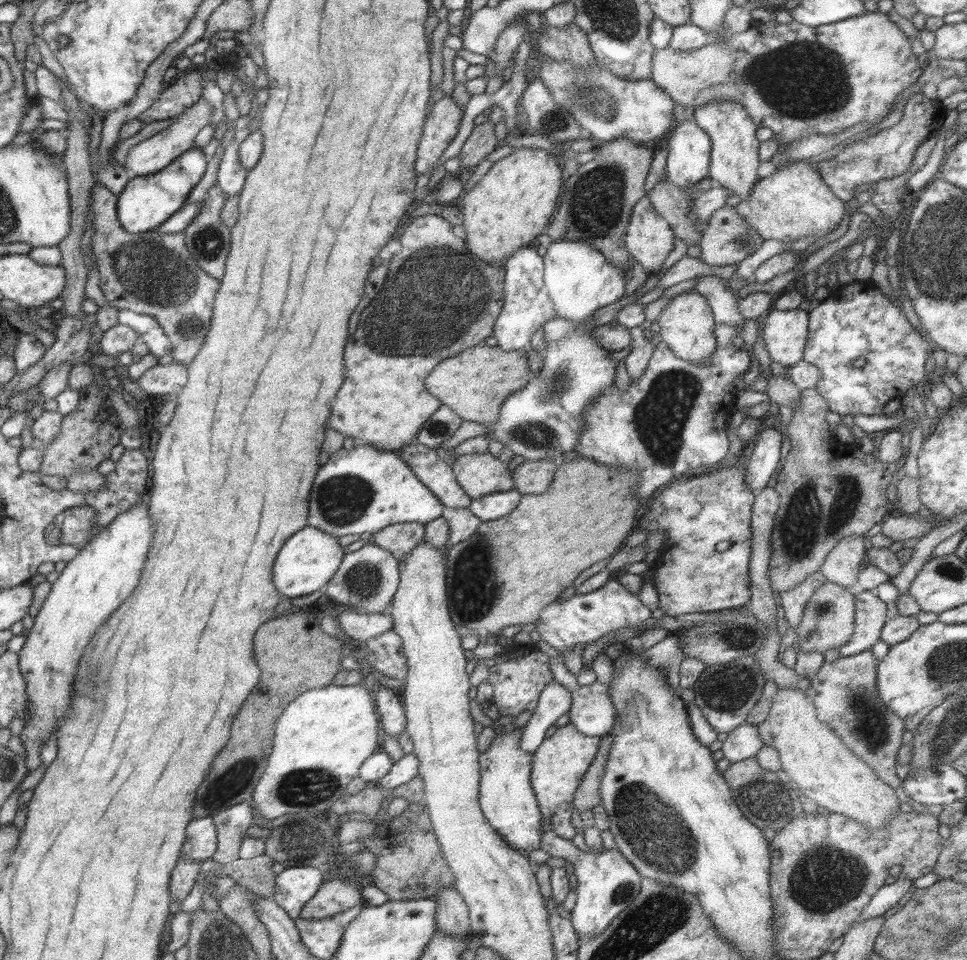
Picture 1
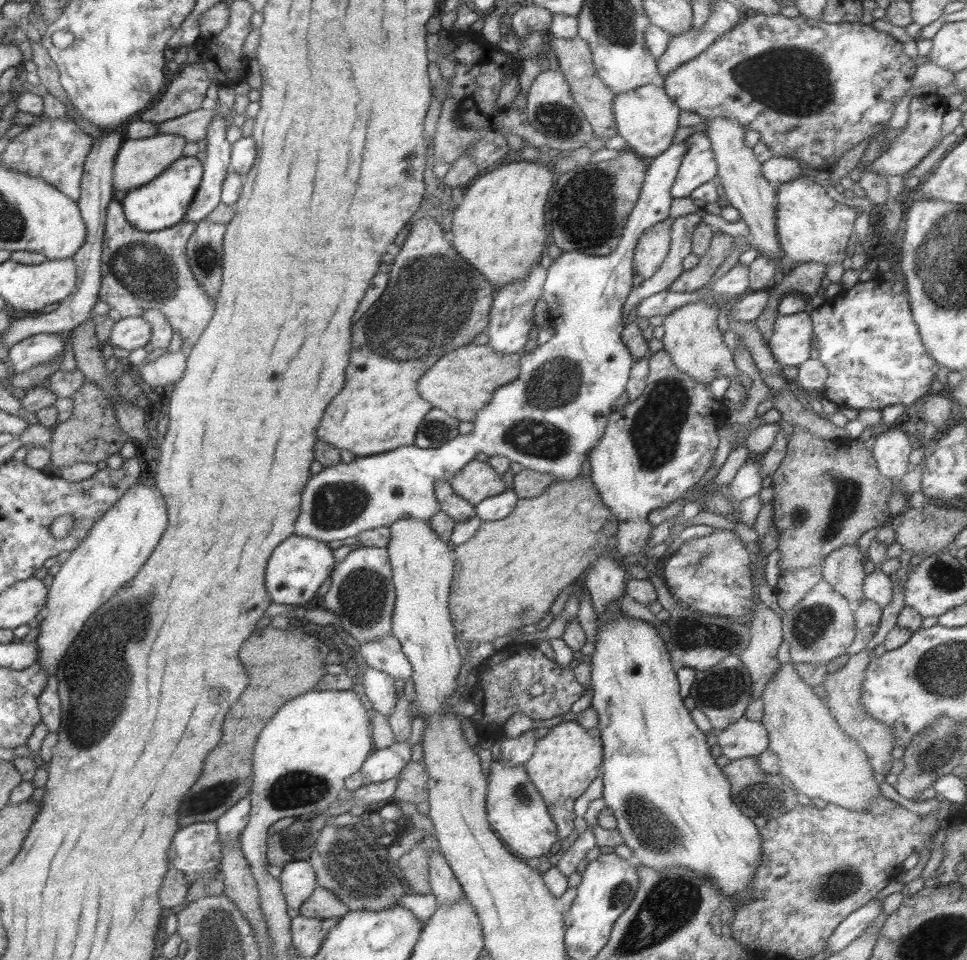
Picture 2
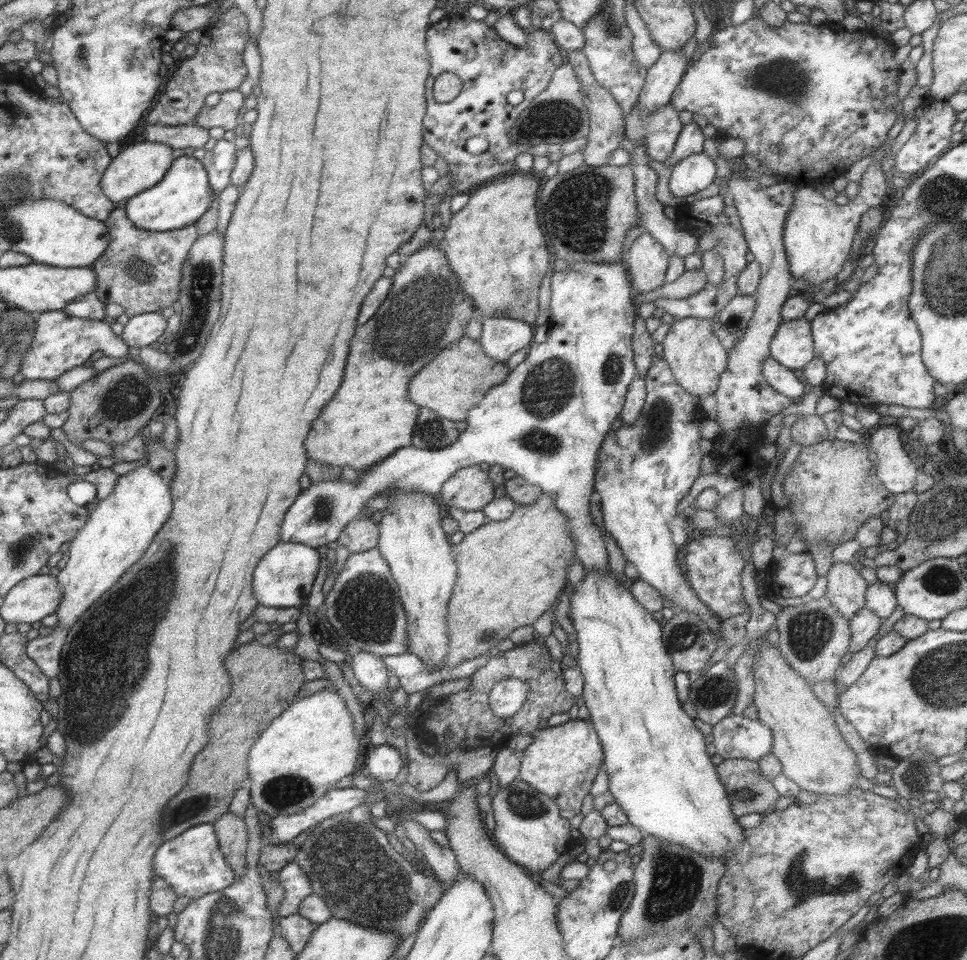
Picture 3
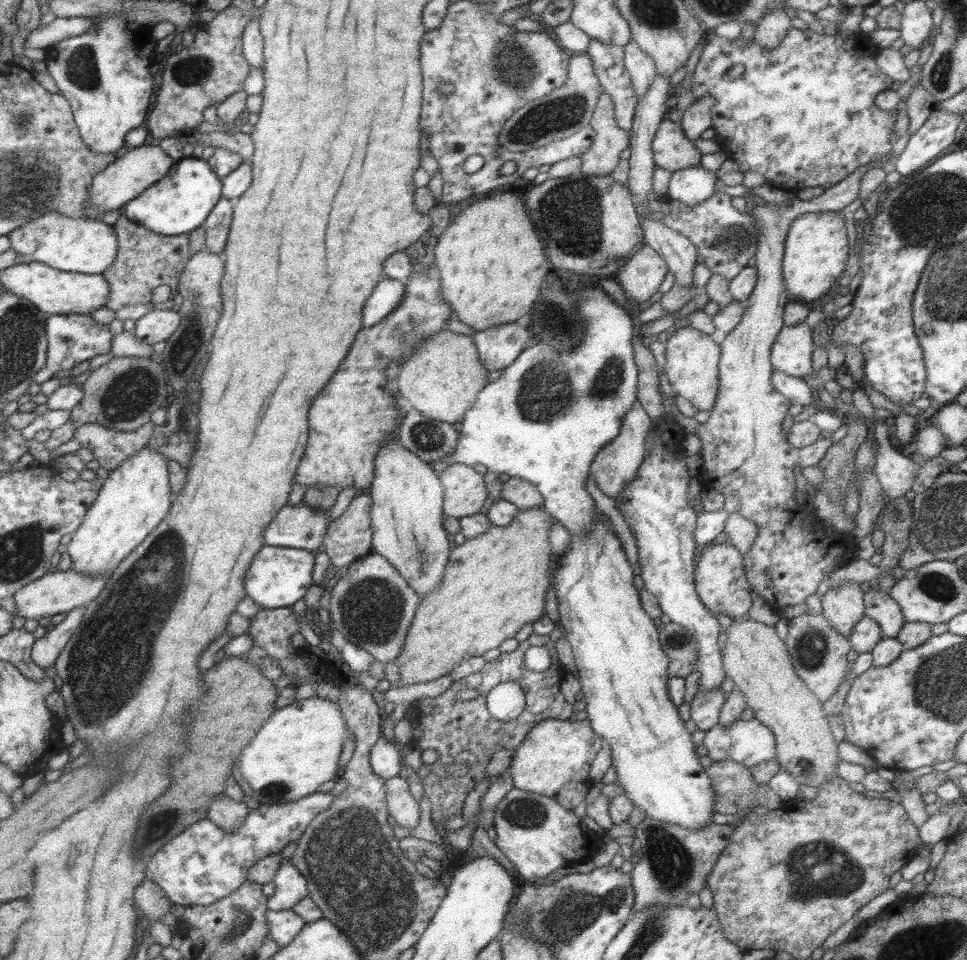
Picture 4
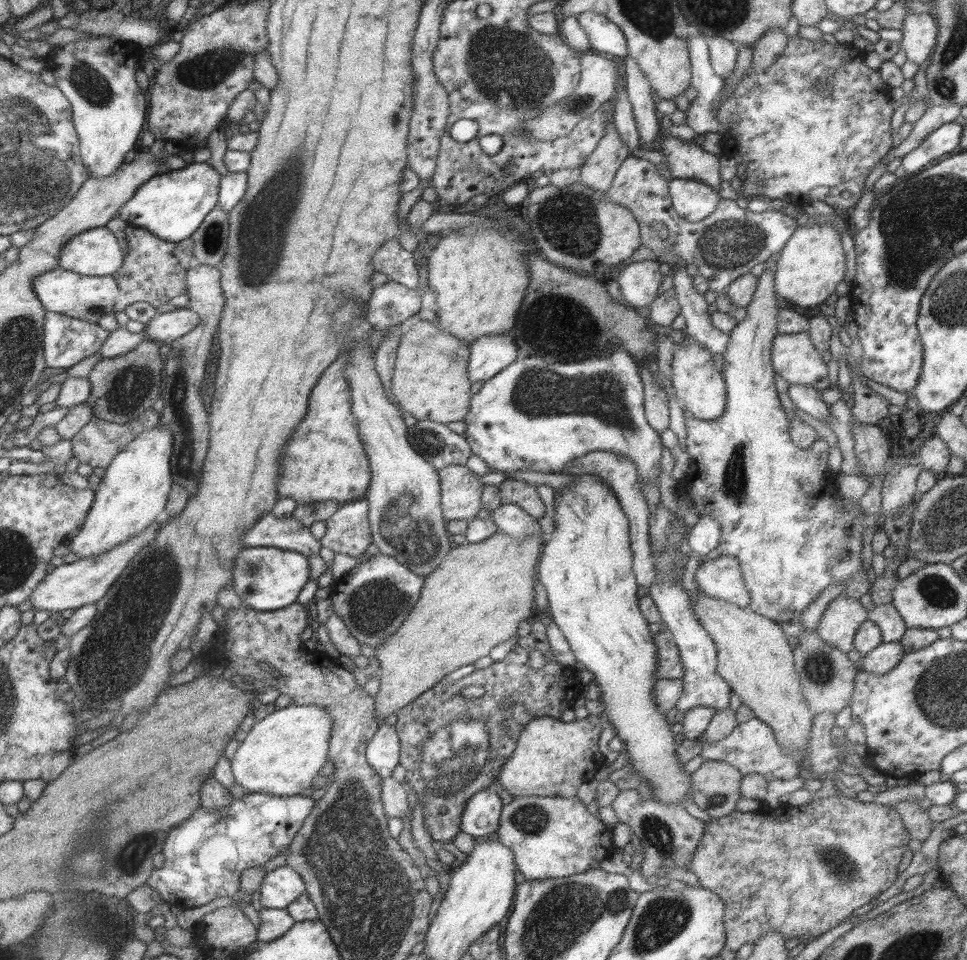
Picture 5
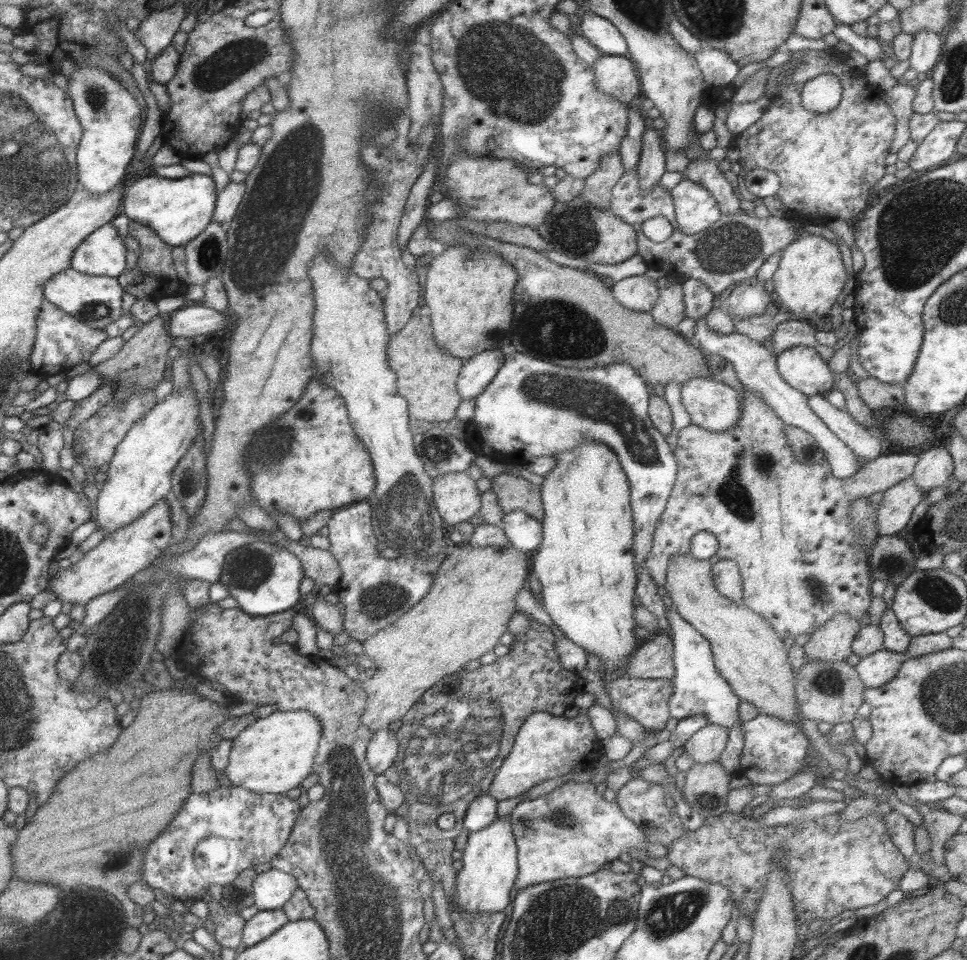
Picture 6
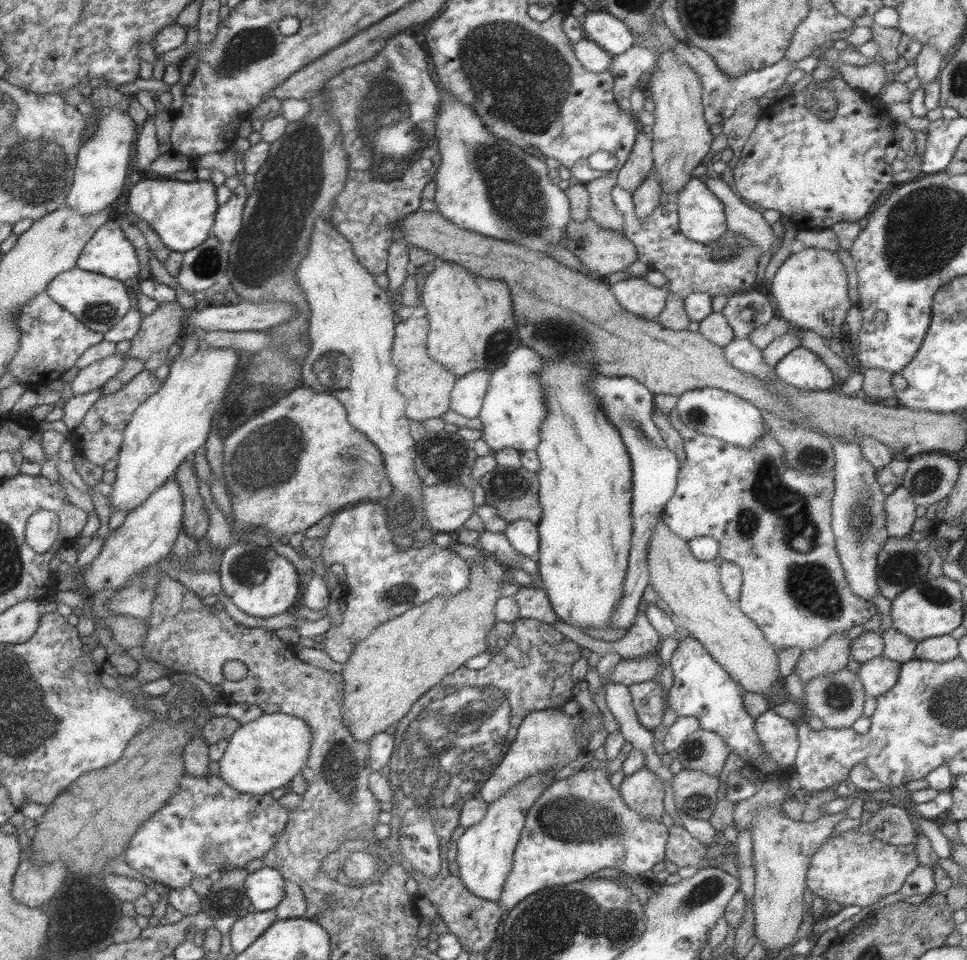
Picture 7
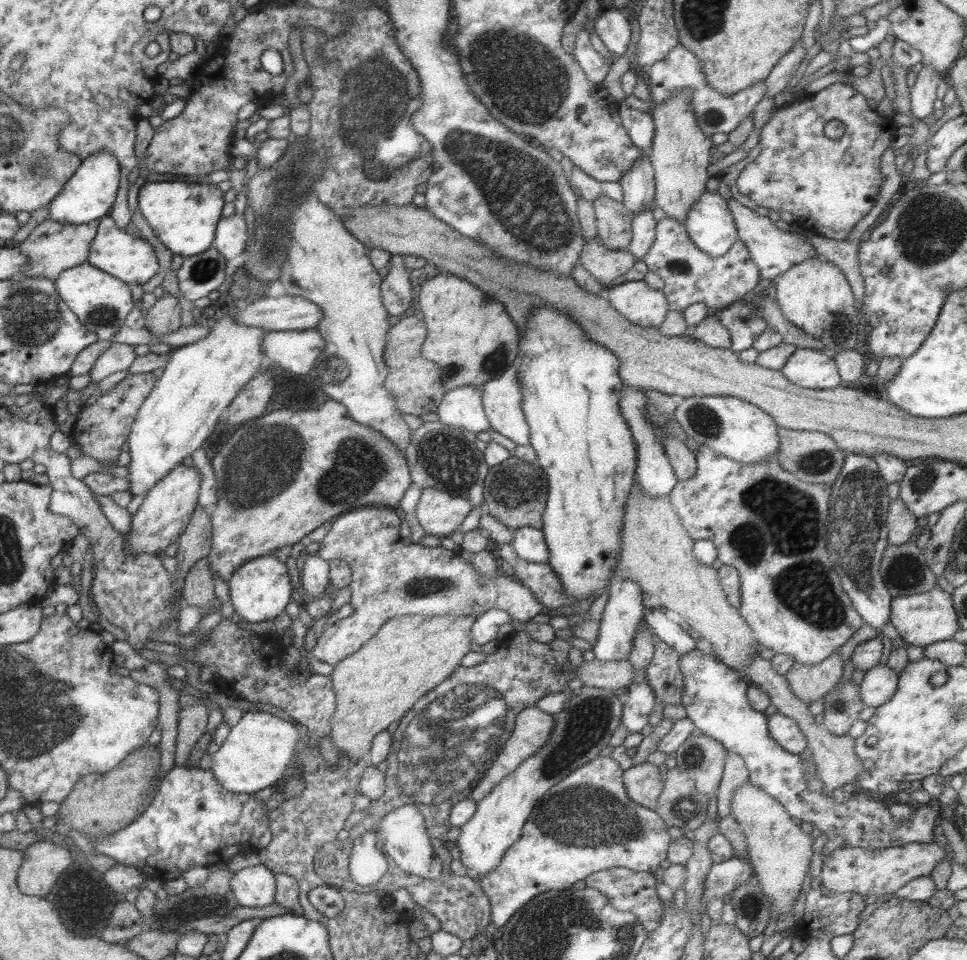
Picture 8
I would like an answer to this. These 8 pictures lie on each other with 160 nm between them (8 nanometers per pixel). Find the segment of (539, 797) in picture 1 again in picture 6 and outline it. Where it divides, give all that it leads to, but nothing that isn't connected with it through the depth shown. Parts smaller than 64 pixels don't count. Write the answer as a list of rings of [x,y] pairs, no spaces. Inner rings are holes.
[[[534,712],[519,727],[513,746],[496,770],[487,793],[495,800],[505,800],[519,796],[543,780],[565,776],[570,772],[585,771],[598,762],[603,754],[601,748],[600,740],[586,714],[578,713],[574,717],[566,718],[547,712]]]

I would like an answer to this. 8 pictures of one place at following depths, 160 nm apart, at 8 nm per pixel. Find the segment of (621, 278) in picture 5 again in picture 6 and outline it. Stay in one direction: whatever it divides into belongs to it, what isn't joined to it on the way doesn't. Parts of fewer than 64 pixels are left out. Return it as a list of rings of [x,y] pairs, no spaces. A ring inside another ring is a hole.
[[[644,273],[614,282],[611,290],[621,306],[637,312],[648,312],[658,299],[655,281]]]

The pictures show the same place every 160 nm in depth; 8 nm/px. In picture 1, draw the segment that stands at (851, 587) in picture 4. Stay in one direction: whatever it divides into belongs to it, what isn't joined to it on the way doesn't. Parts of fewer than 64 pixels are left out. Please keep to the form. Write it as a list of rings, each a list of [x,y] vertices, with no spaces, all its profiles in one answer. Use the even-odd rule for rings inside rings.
[[[864,537],[841,538],[836,546],[833,546],[833,549],[827,553],[818,571],[827,581],[848,589],[856,583],[867,548],[868,543]]]

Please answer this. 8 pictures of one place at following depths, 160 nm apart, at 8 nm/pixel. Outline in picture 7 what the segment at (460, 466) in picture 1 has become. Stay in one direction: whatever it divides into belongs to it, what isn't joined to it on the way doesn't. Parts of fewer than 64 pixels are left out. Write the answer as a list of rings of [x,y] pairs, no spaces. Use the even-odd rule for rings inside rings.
[[[437,483],[422,488],[422,509],[431,532],[454,535],[473,510],[472,491],[461,485]]]

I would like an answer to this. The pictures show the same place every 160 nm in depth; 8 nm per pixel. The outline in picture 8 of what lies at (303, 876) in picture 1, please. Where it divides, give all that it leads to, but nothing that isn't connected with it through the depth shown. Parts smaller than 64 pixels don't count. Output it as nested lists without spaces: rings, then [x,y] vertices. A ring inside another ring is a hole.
[[[261,863],[233,874],[229,888],[239,906],[261,908],[274,902],[274,874]]]

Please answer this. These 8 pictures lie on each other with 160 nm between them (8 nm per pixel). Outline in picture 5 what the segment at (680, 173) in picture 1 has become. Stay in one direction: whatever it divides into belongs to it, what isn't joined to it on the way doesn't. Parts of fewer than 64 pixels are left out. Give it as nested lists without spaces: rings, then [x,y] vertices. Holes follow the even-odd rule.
[[[672,178],[668,182],[673,210],[684,222],[697,222],[716,209],[721,198],[713,191],[697,179]]]

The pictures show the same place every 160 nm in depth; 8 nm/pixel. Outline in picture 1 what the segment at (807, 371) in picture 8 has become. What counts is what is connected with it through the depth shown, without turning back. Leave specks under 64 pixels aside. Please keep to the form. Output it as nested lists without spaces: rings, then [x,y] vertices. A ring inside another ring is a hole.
[[[799,307],[787,310],[771,308],[763,318],[762,331],[763,342],[771,360],[788,368],[802,358],[804,342],[808,335],[808,313]]]

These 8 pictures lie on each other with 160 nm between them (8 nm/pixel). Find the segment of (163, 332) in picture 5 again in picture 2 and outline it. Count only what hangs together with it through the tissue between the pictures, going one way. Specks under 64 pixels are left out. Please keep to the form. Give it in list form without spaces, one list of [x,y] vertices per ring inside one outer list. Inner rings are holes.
[[[142,316],[125,317],[114,322],[107,342],[110,346],[130,351],[145,346],[149,335],[149,325]]]

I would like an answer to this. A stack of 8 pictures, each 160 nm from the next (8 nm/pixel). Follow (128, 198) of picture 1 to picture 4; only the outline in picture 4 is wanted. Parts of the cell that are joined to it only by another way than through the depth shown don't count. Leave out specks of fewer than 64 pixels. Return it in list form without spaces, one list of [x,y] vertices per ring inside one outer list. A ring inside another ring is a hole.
[[[183,157],[175,162],[170,172],[127,202],[120,211],[131,222],[151,229],[151,232],[167,236],[188,234],[202,224],[221,197],[235,202],[247,190],[251,181],[252,166],[249,160],[244,160],[221,180],[203,159]]]

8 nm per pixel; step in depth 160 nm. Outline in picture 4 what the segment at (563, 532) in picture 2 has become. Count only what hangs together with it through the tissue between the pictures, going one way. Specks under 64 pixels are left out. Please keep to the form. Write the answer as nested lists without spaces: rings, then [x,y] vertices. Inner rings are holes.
[[[541,505],[527,510],[517,509],[507,526],[491,525],[483,535],[452,546],[438,588],[426,594],[416,606],[401,652],[395,660],[399,674],[397,685],[428,682],[446,676],[460,660],[482,656],[487,650],[497,648],[506,638],[513,638],[523,624],[542,618],[555,559],[547,534],[551,518]]]

